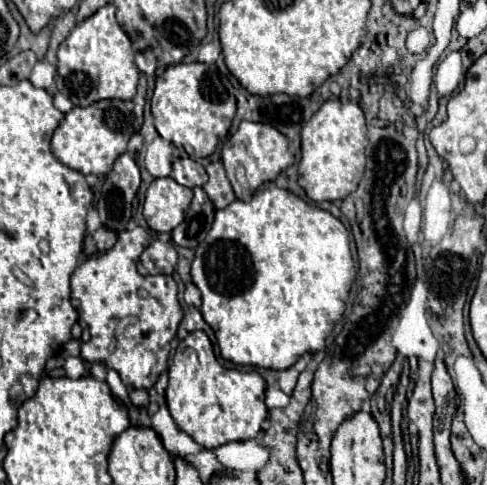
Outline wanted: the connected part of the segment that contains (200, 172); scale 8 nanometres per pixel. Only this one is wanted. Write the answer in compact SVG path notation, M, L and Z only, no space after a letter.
M176 158L172 162L172 168L174 168L172 178L182 186L194 188L194 186L202 186L208 180L204 166L191 158Z

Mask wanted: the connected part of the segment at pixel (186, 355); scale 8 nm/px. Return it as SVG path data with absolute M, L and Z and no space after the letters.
M198 330L190 332L178 344L176 354L172 358L172 364L174 366L170 368L170 380L168 380L168 388L166 388L166 404L168 404L168 410L174 418L174 422L178 424L178 428L182 432L186 432L188 436L192 436L194 442L198 442L202 448L212 450L212 448L218 448L218 446L228 444L228 442L252 440L260 434L262 422L268 414L268 408L264 404L266 382L258 372L226 369L218 364L210 338Z

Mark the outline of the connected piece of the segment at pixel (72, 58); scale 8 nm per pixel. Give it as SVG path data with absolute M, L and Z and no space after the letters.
M106 4L98 12L94 12L90 18L78 22L74 30L68 34L68 38L58 48L58 76L56 84L58 90L72 100L74 106L90 106L104 98L118 98L118 100L132 100L138 86L138 68L134 64L134 52L130 46L130 38L116 22L116 6Z

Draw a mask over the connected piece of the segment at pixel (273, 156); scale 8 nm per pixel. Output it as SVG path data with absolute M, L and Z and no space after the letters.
M240 122L236 134L232 134L222 146L222 162L228 174L228 180L236 192L238 200L250 200L254 190L268 180L276 180L276 176L294 162L290 152L288 138L270 124L262 122Z

